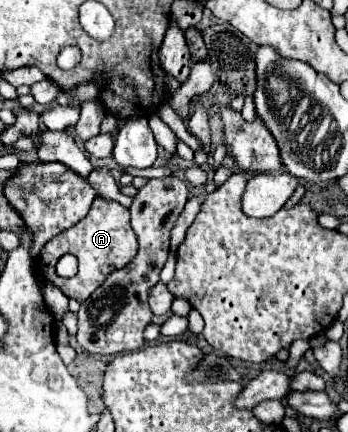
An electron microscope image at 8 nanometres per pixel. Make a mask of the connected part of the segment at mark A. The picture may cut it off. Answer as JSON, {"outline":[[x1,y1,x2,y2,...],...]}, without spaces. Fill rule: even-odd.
{"outline":[[98,197,82,221,78,221,74,227,70,227,62,233,58,233,54,239,50,239,40,249,40,253,34,261,34,267,36,267,34,271,36,271,36,277,42,279,44,283,54,283,66,297,72,297,82,303,102,285,102,281,112,271,126,267,126,263,130,263,130,259,134,259,136,251,138,251,138,241,130,227,130,211,116,201],[66,253,76,255,78,263,80,263,78,273,72,279,64,279,64,277,56,275,56,261]]}

